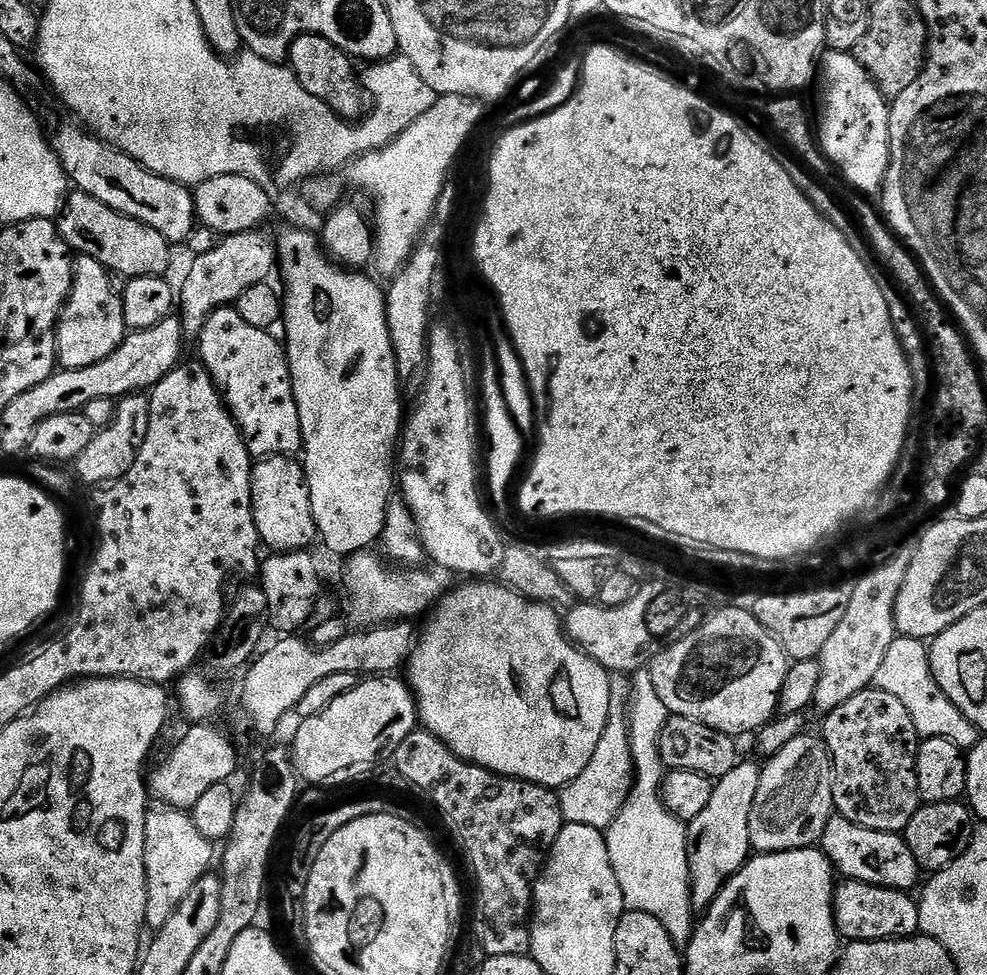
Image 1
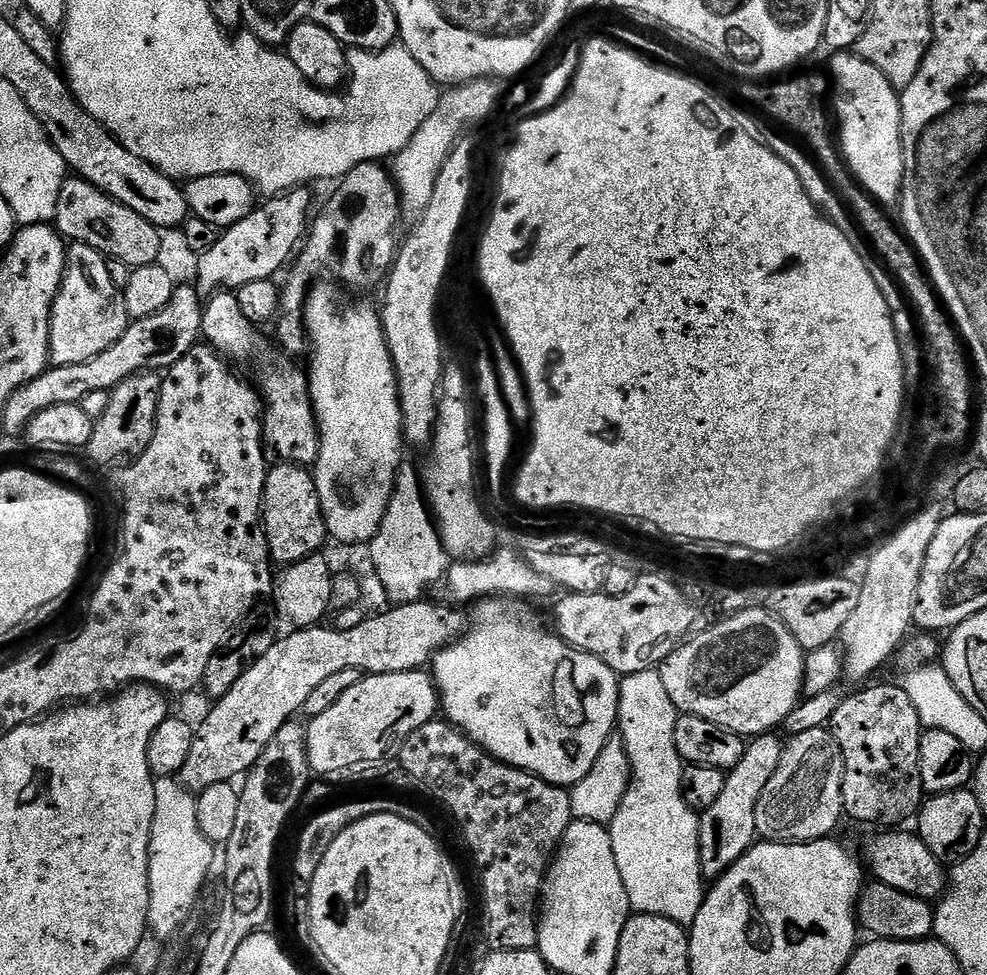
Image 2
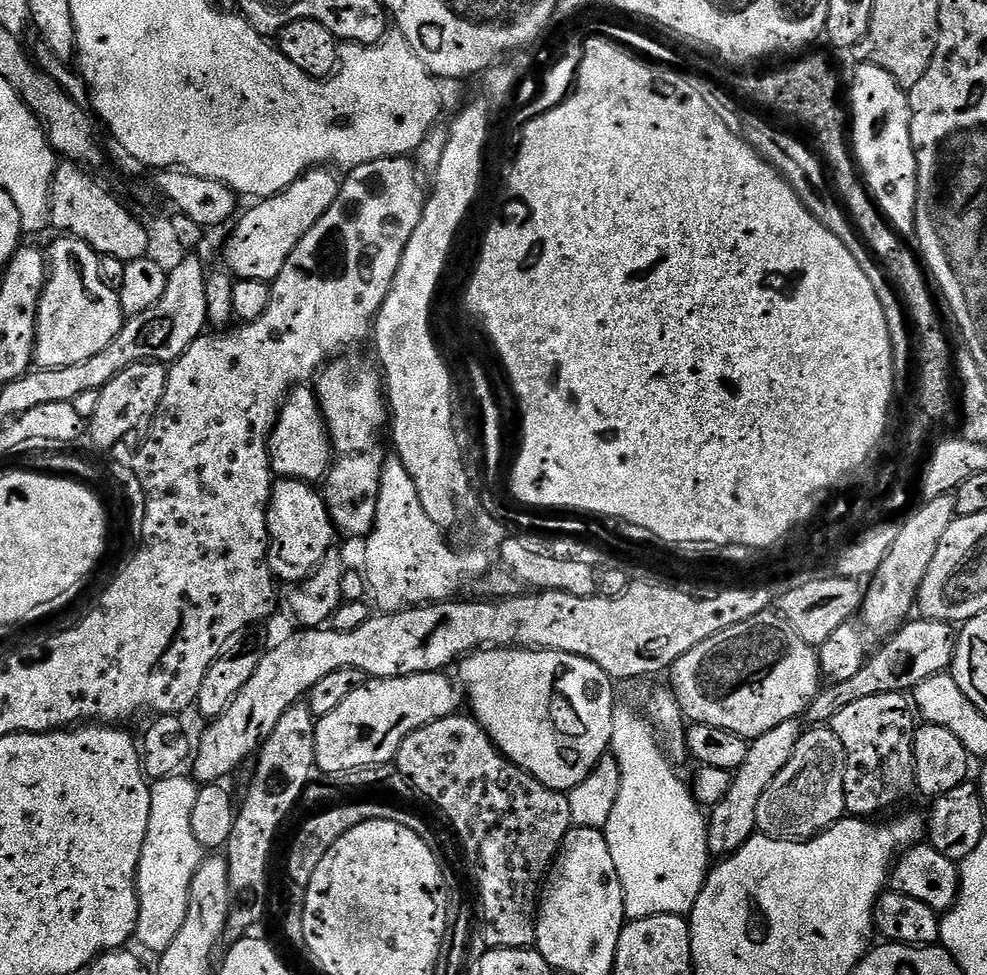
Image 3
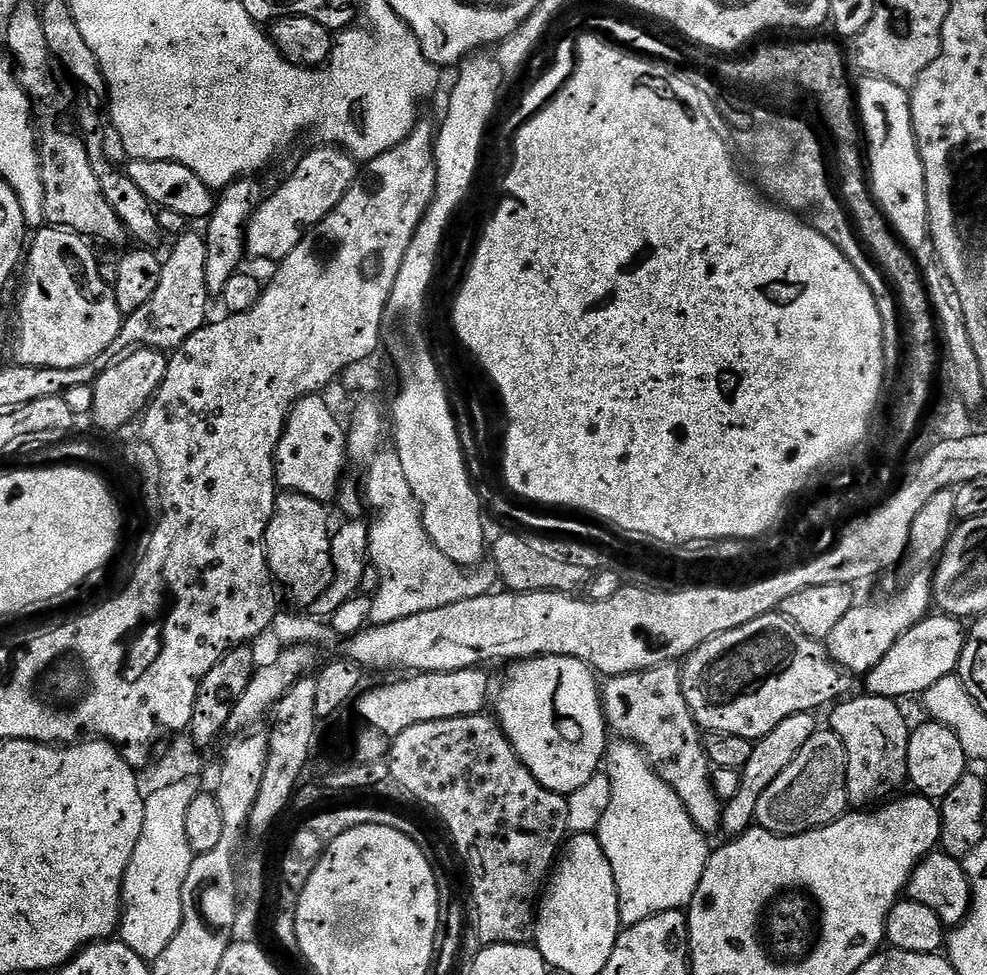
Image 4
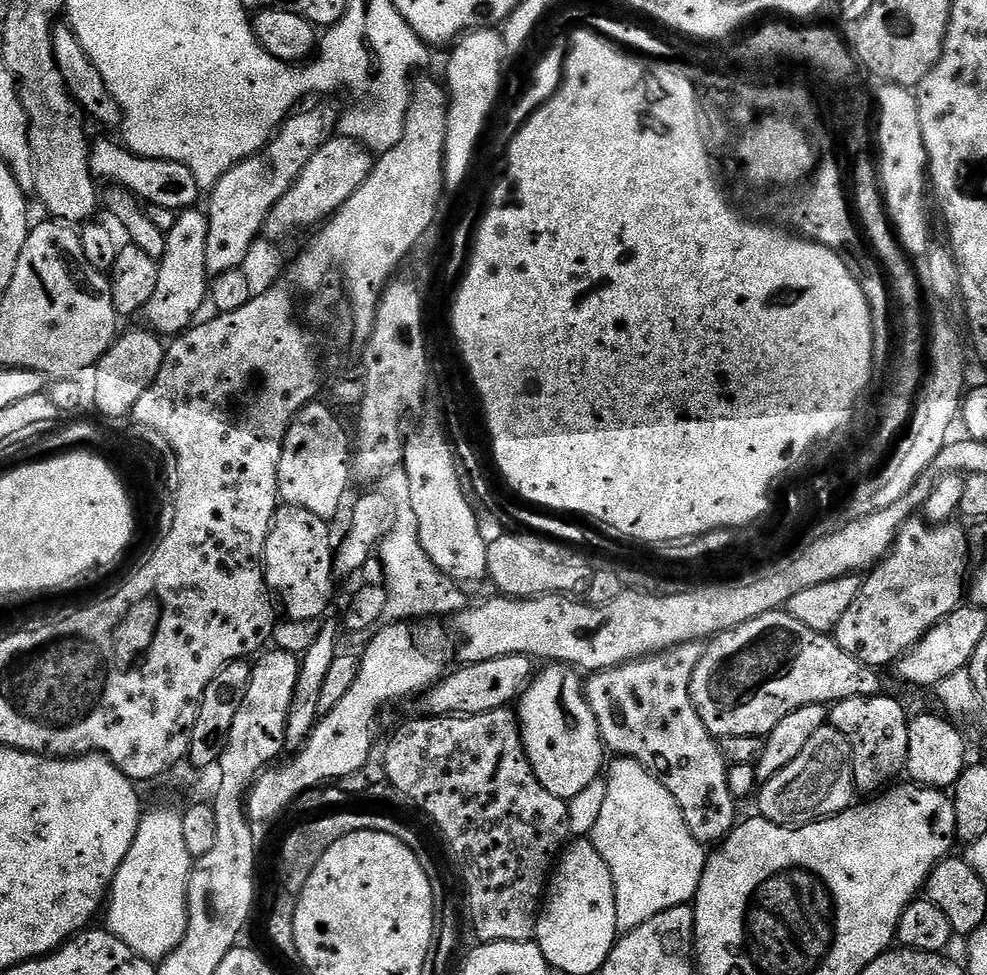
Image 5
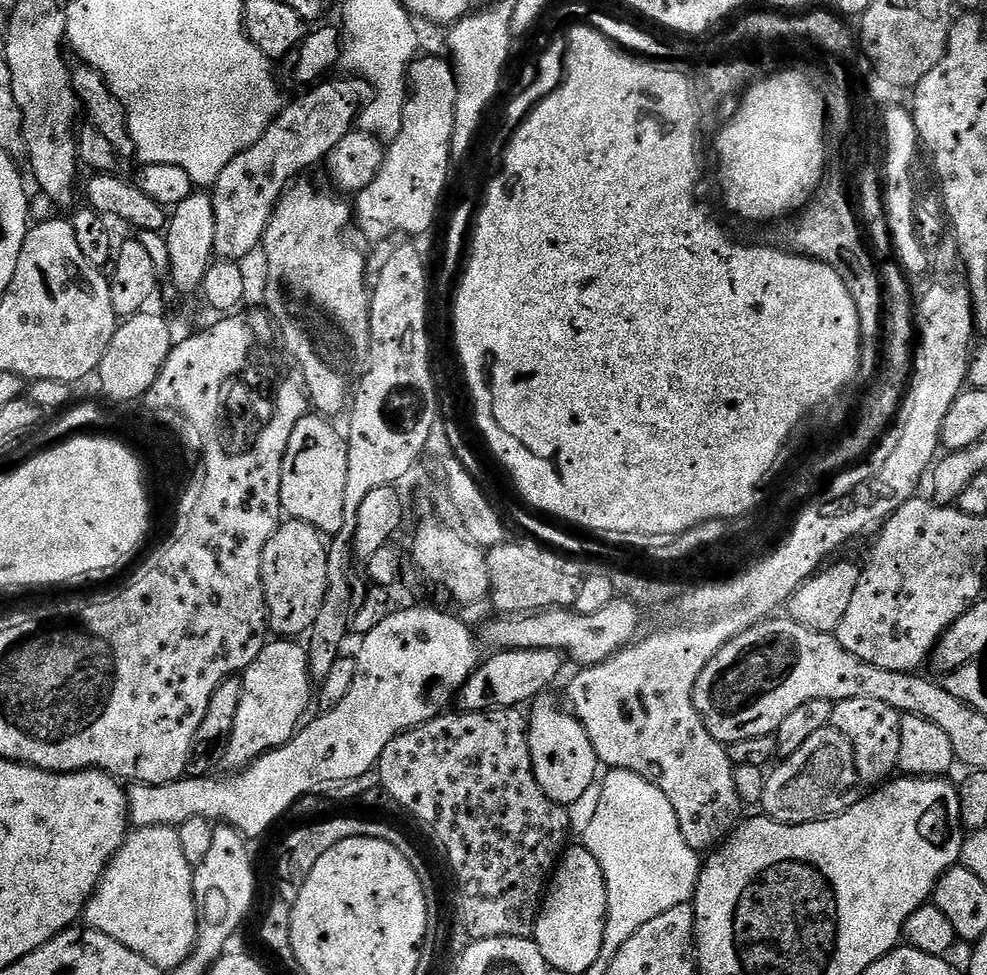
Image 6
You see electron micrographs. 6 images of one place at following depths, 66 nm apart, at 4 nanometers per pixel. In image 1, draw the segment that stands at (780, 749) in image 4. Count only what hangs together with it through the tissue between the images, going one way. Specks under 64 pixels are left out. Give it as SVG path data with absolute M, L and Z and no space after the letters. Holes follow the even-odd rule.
M741 762L730 770L730 774L719 777L712 789L712 797L706 810L691 821L694 833L694 847L690 852L692 861L692 907L707 910L716 901L728 879L753 855L750 824L754 800L760 786L761 765ZM696 831L696 832L695 832Z

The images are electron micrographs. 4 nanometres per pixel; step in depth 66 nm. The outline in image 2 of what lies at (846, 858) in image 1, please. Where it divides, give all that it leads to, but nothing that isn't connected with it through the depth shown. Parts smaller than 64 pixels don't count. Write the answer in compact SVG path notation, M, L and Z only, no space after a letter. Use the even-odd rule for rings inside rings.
M884 830L876 836L862 851L866 868L872 872L877 881L886 886L894 886L894 890L902 890L902 894L910 894L914 898L922 898L929 902L939 901L944 895L950 879L949 869L945 861L938 859L922 842L919 835L904 830Z

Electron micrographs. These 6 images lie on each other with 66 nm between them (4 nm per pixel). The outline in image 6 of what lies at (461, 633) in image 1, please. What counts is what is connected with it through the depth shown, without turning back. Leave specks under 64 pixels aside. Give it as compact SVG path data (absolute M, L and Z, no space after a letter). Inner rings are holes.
M540 698L531 705L532 712L528 716L528 741L530 742L530 758L534 762L534 774L538 778L538 786L546 790L546 794L554 802L569 806L576 802L592 784L597 783L596 768L598 761L596 751L590 742L590 734L580 720L571 711L560 712L560 708L549 698Z

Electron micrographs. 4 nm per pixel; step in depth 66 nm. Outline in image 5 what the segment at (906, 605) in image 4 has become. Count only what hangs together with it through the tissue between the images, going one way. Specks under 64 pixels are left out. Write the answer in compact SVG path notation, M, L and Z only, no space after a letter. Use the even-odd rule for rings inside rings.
M913 518L902 526L891 552L863 577L858 598L854 598L850 610L846 610L836 627L834 639L850 658L858 658L864 667L877 670L884 670L887 664L888 667L895 665L934 625L942 622L946 614L961 607L963 600L960 599L966 596L966 573L970 568L970 536L966 528L964 532L963 523L956 523L933 524L924 518Z

